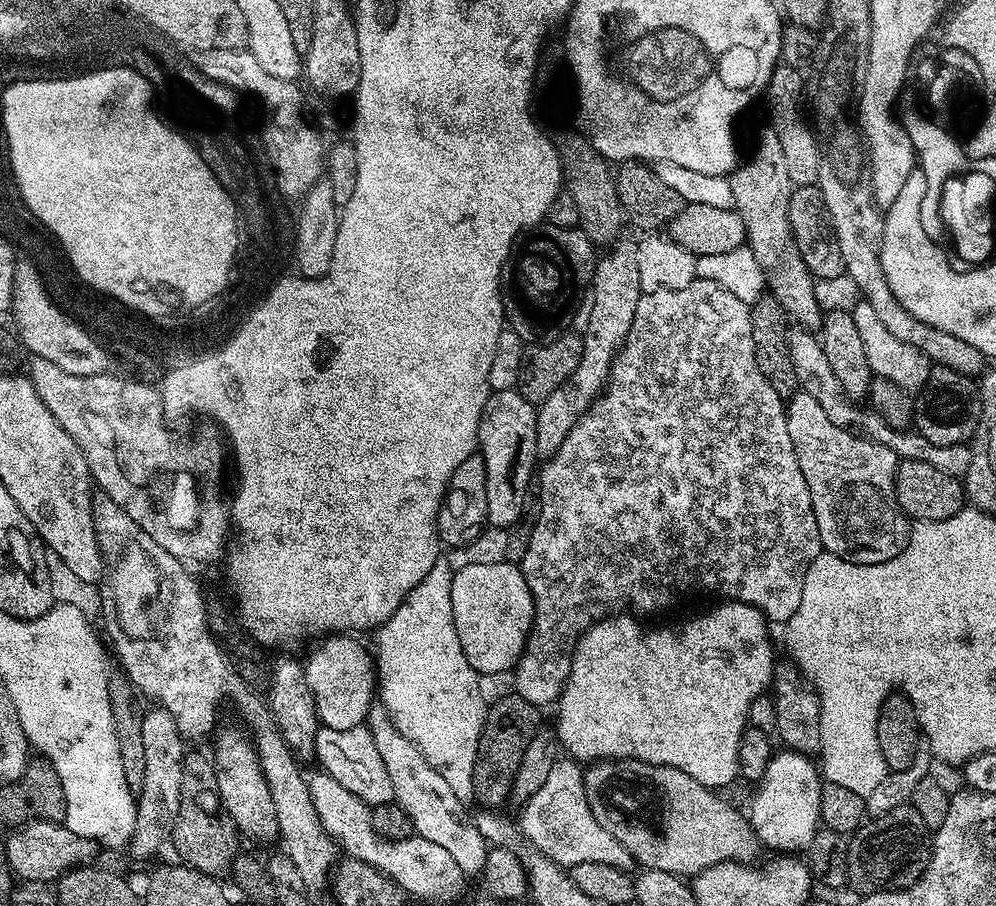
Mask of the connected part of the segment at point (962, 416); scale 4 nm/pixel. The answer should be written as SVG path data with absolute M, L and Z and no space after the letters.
M933 367L927 382L923 388L919 389L915 401L915 431L919 432L922 438L930 438L930 442L934 442L938 446L968 444L974 430L978 430L980 389L973 377L958 374L958 370Z

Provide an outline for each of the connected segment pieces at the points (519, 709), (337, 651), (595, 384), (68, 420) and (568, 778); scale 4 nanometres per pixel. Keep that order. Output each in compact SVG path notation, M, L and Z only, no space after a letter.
M515 694L504 696L501 700L493 699L487 705L472 775L472 795L475 803L481 804L481 809L499 809L499 804L509 799L518 762L522 762L522 754L526 746L530 746L530 738L534 738L536 729L541 727L540 716L533 704Z
M332 634L321 639L308 660L303 661L304 678L316 707L317 721L330 730L361 727L368 719L378 692L378 673L374 656L348 634Z
M617 239L616 243L605 251L608 253L605 256L603 253L602 258L596 261L596 272L592 275L590 285L592 305L586 309L588 321L582 330L582 358L574 374L536 408L537 457L553 456L562 446L566 434L570 434L572 427L584 417L596 397L608 387L612 363L616 361L617 352L630 334L630 326L634 326L634 310L638 310L642 293L636 246L631 239L624 239Z
M35 358L26 369L38 398L54 414L58 426L78 442L92 472L95 487L128 514L138 526L152 528L152 516L136 516L136 484L144 484L144 476L164 460L168 443L174 438L164 421L166 405L161 393L148 384L119 380L113 374L79 376L68 374L62 366Z
M571 758L557 760L556 765L550 770L546 782L542 782L542 786L538 786L538 790L523 804L519 812L520 828L524 831L525 838L533 844L531 847L544 856L548 856L565 870L571 870L578 862L606 862L606 866L616 866L625 870L633 867L632 855L624 849L622 842L618 842L618 838L614 838L614 834L610 834L610 830L606 830L600 825L598 818L594 818L594 814L586 802L581 765Z

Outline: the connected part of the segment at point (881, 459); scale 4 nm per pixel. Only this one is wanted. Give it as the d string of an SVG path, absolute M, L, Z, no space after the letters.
M797 390L793 396L787 397L786 430L790 430L790 442L796 447L798 466L802 466L802 478L806 478L806 486L810 490L821 549L835 556L840 552L892 552L897 556L908 541L910 520L898 506L898 457L894 450L872 440L863 440L860 436L834 426L834 422L826 418L822 406L818 406L818 401L802 390Z

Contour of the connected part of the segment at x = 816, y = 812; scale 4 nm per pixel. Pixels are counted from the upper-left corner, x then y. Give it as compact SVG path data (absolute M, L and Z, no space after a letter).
M781 750L772 757L766 774L755 785L756 793L752 796L750 823L756 838L765 849L777 848L780 854L800 854L812 844L820 819L820 785L821 773L817 765L807 755Z

